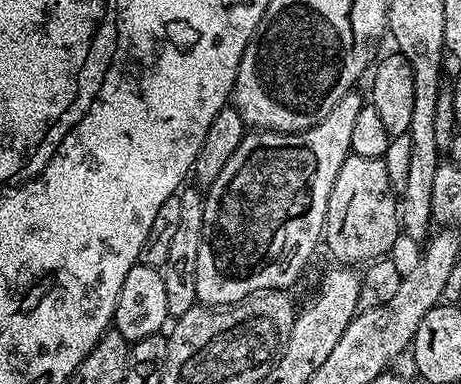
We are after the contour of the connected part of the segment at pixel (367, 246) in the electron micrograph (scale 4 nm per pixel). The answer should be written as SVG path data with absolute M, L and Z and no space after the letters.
M349 154L346 161L342 161L342 169L338 169L338 177L334 177L334 189L330 189L330 197L326 205L326 221L324 222L324 234L322 236L323 246L328 246L328 251L333 255L335 262L340 265L364 265L369 261L375 261L381 257L387 256L388 251L396 243L396 238L401 238L400 230L400 212L398 210L398 195L394 190L390 175L386 173L386 161L383 157L358 157L357 155Z

